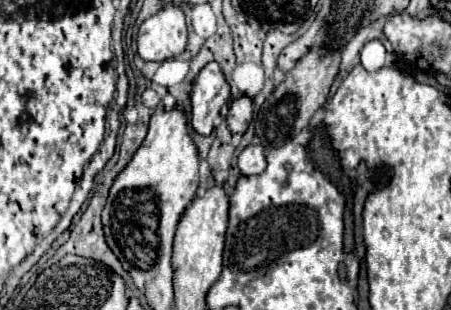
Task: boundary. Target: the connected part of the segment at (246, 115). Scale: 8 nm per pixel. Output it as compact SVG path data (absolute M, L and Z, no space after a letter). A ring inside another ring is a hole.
M240 96L232 100L226 120L228 120L228 128L232 134L244 134L248 124L252 122L252 98Z

